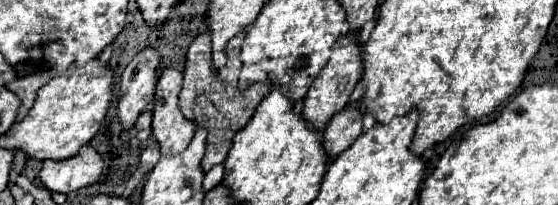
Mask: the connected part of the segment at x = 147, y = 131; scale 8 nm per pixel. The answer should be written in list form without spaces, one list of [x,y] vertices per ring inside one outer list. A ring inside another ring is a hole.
[[[142,112],[140,116],[138,116],[138,120],[136,120],[136,136],[142,140],[142,142],[146,142],[150,136],[152,136],[152,112]]]

